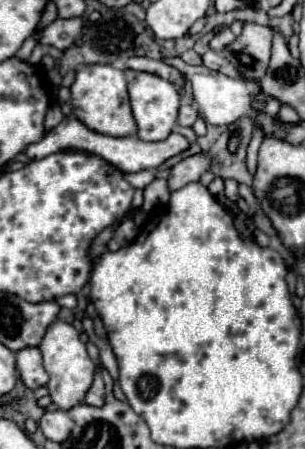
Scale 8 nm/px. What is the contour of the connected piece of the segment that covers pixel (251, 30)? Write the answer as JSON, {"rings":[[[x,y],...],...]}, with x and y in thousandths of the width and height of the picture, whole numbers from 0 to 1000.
{"rings":[[[800,53],[793,76],[728,111],[728,125],[780,151],[800,178],[846,183],[872,165],[892,107],[892,62],[852,53]]]}

